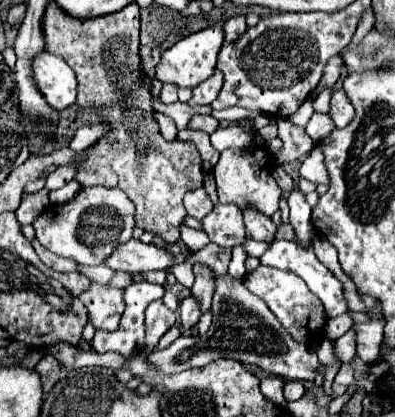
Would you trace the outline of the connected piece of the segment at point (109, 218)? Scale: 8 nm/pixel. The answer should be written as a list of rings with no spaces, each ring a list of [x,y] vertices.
[[[83,186],[71,202],[45,208],[33,226],[37,240],[57,256],[71,258],[85,266],[99,266],[107,262],[117,246],[131,240],[135,228],[133,212],[135,208],[125,192],[107,186]]]

